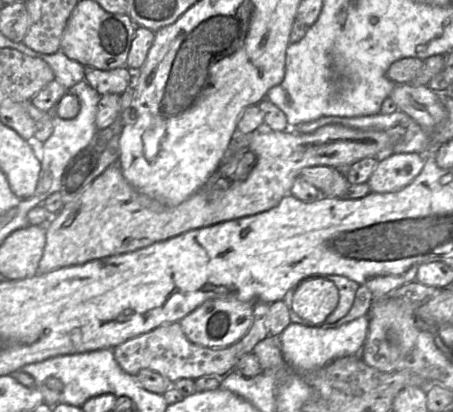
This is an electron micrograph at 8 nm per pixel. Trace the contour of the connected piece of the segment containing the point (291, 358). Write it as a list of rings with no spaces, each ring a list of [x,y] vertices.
[[[367,315],[338,327],[305,326],[291,322],[279,335],[283,361],[293,372],[306,376],[336,358],[359,355],[367,337],[368,326]]]

